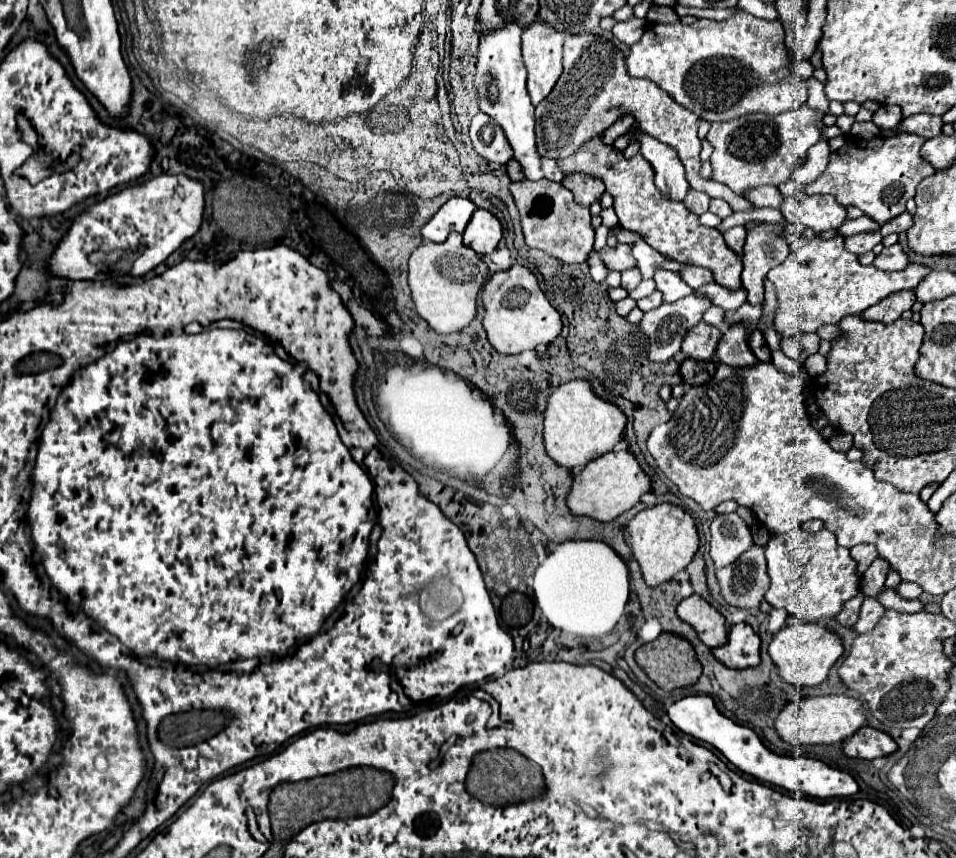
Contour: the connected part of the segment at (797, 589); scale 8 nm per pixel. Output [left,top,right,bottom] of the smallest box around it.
[765,529,861,621]

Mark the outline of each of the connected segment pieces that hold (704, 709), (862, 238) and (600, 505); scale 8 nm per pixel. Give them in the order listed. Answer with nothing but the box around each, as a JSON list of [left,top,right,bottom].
[[667,695,859,799],[845,233,881,255],[567,449,651,521]]

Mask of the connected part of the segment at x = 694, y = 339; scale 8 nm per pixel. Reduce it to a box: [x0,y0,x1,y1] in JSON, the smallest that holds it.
[683,323,721,361]

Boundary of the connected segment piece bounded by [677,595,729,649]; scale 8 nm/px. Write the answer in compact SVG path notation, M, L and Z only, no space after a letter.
M691 595L687 599L683 599L677 607L677 613L683 621L687 621L689 625L693 625L701 637L701 641L707 647L721 647L723 643L727 643L729 637L729 627L725 617L703 597L699 595Z

